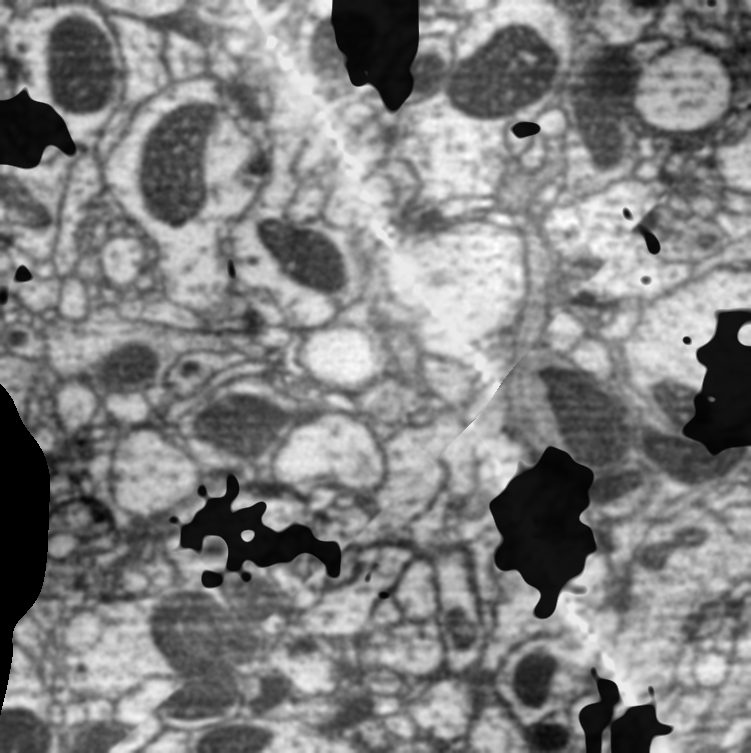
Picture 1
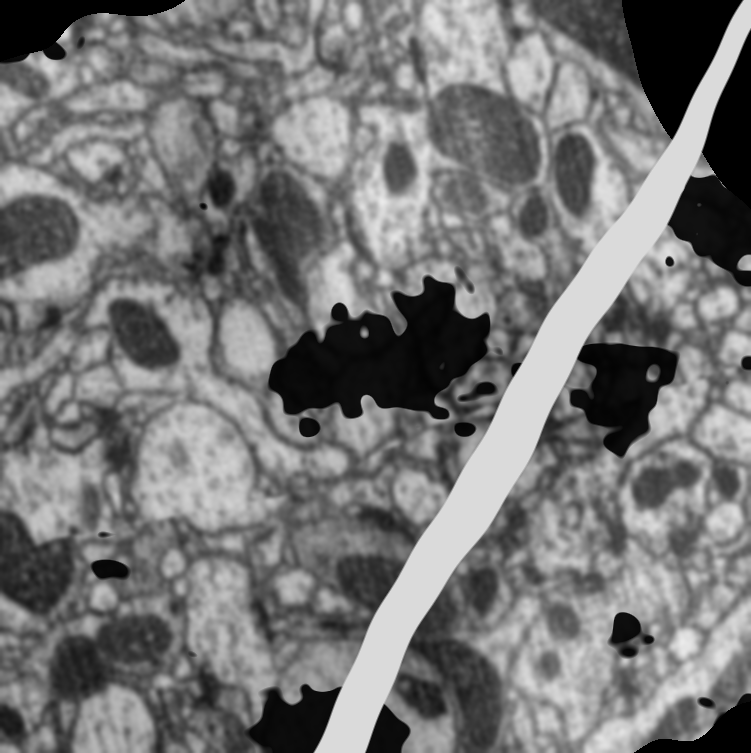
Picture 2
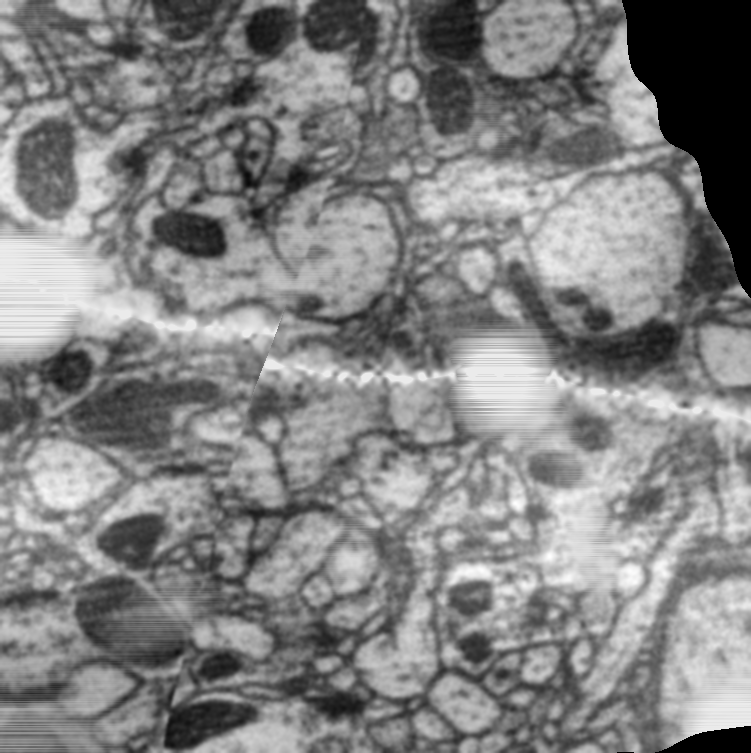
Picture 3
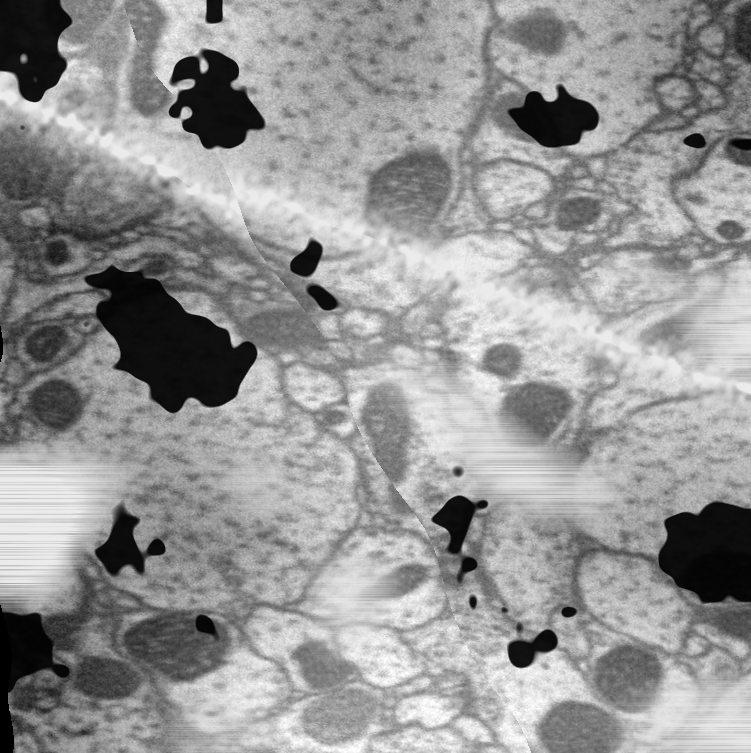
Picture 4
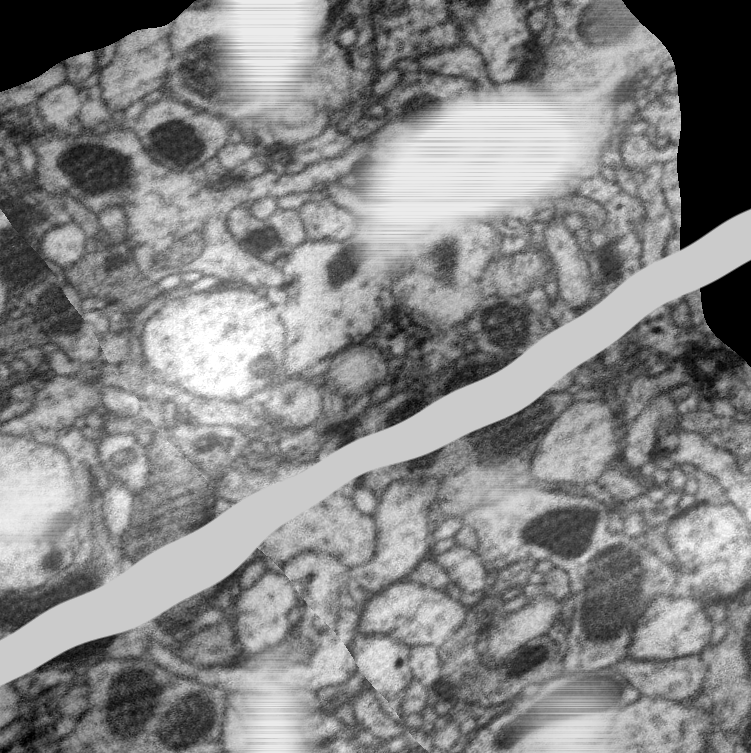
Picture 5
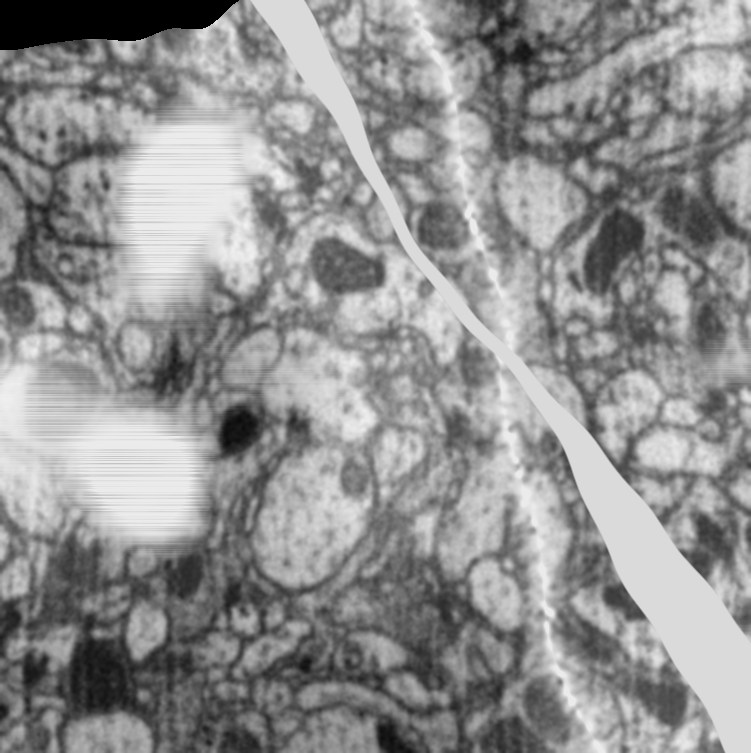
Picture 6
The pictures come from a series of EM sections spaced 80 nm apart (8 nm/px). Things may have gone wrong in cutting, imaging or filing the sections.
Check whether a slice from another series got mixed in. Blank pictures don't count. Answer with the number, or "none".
4

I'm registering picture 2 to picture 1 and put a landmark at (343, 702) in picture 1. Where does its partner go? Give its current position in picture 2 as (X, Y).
(563, 281)

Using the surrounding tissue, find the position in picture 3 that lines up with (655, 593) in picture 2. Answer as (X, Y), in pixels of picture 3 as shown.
(573, 565)

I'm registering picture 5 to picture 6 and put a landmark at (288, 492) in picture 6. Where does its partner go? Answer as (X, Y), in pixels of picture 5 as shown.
(227, 313)

